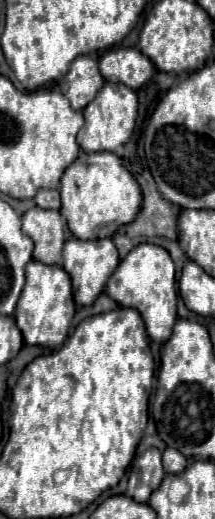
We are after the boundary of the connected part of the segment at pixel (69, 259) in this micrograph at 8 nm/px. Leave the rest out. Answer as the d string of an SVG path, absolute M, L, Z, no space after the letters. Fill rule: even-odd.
M71 238L65 242L63 248L63 268L65 272L69 272L71 282L73 282L73 300L77 306L91 306L95 302L95 298L103 292L109 276L113 274L113 270L119 264L119 254L117 248L113 244L111 238L103 238L103 240L77 240Z

